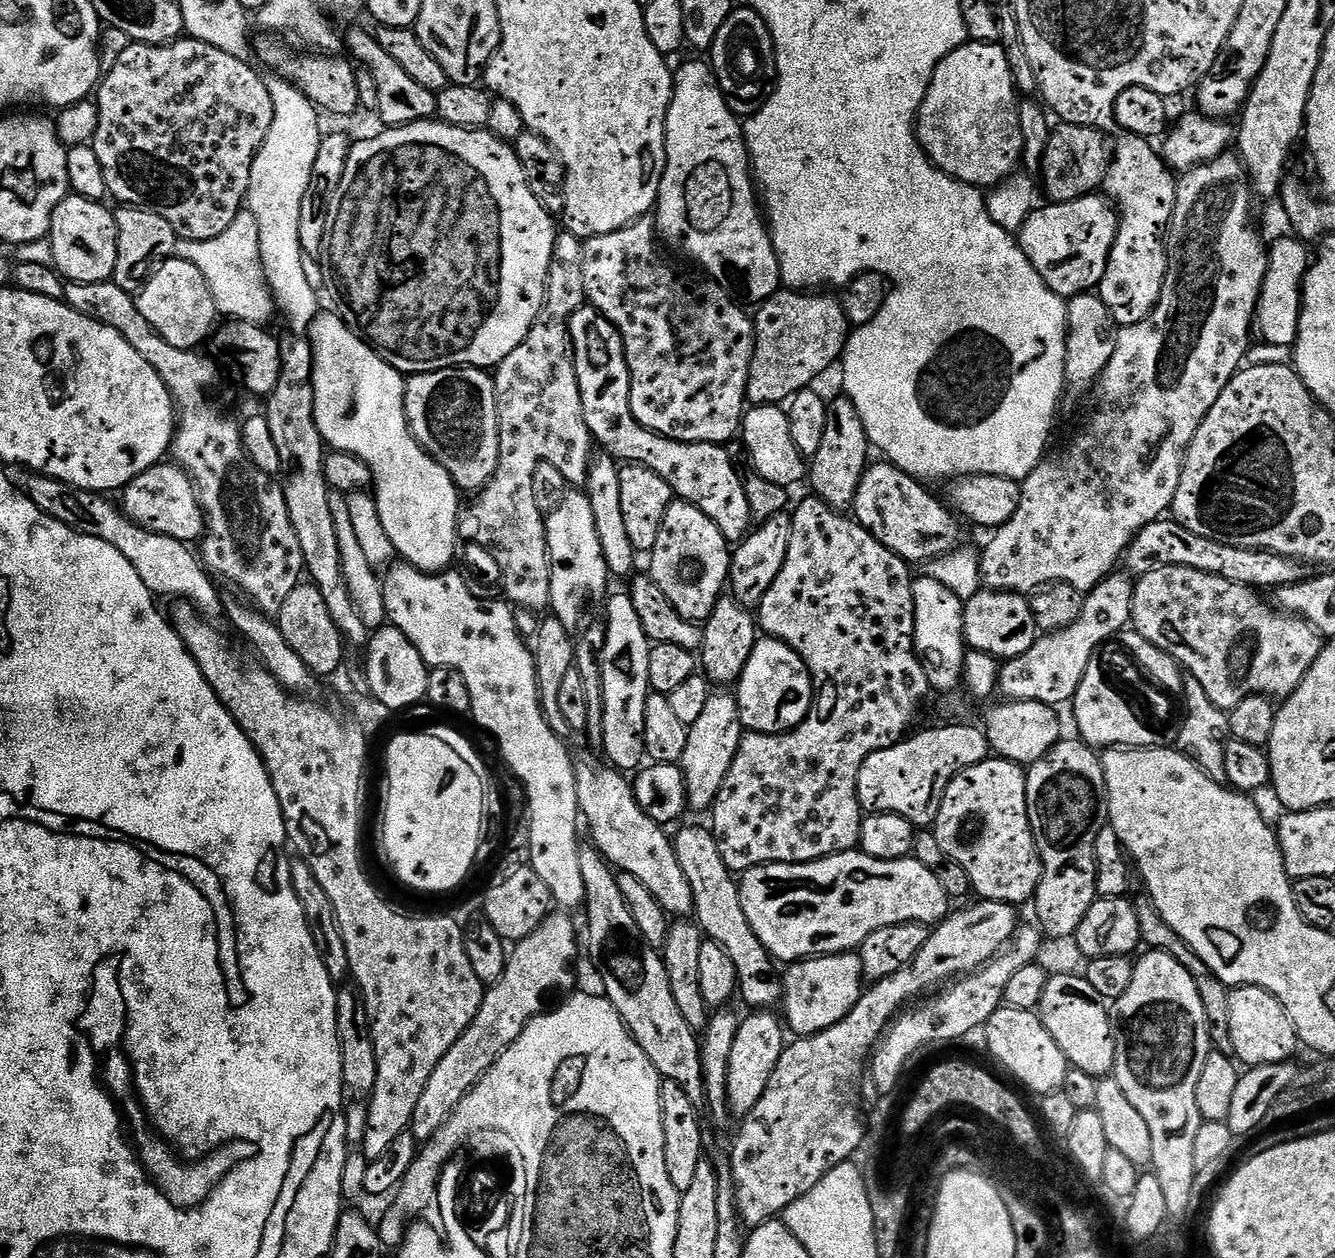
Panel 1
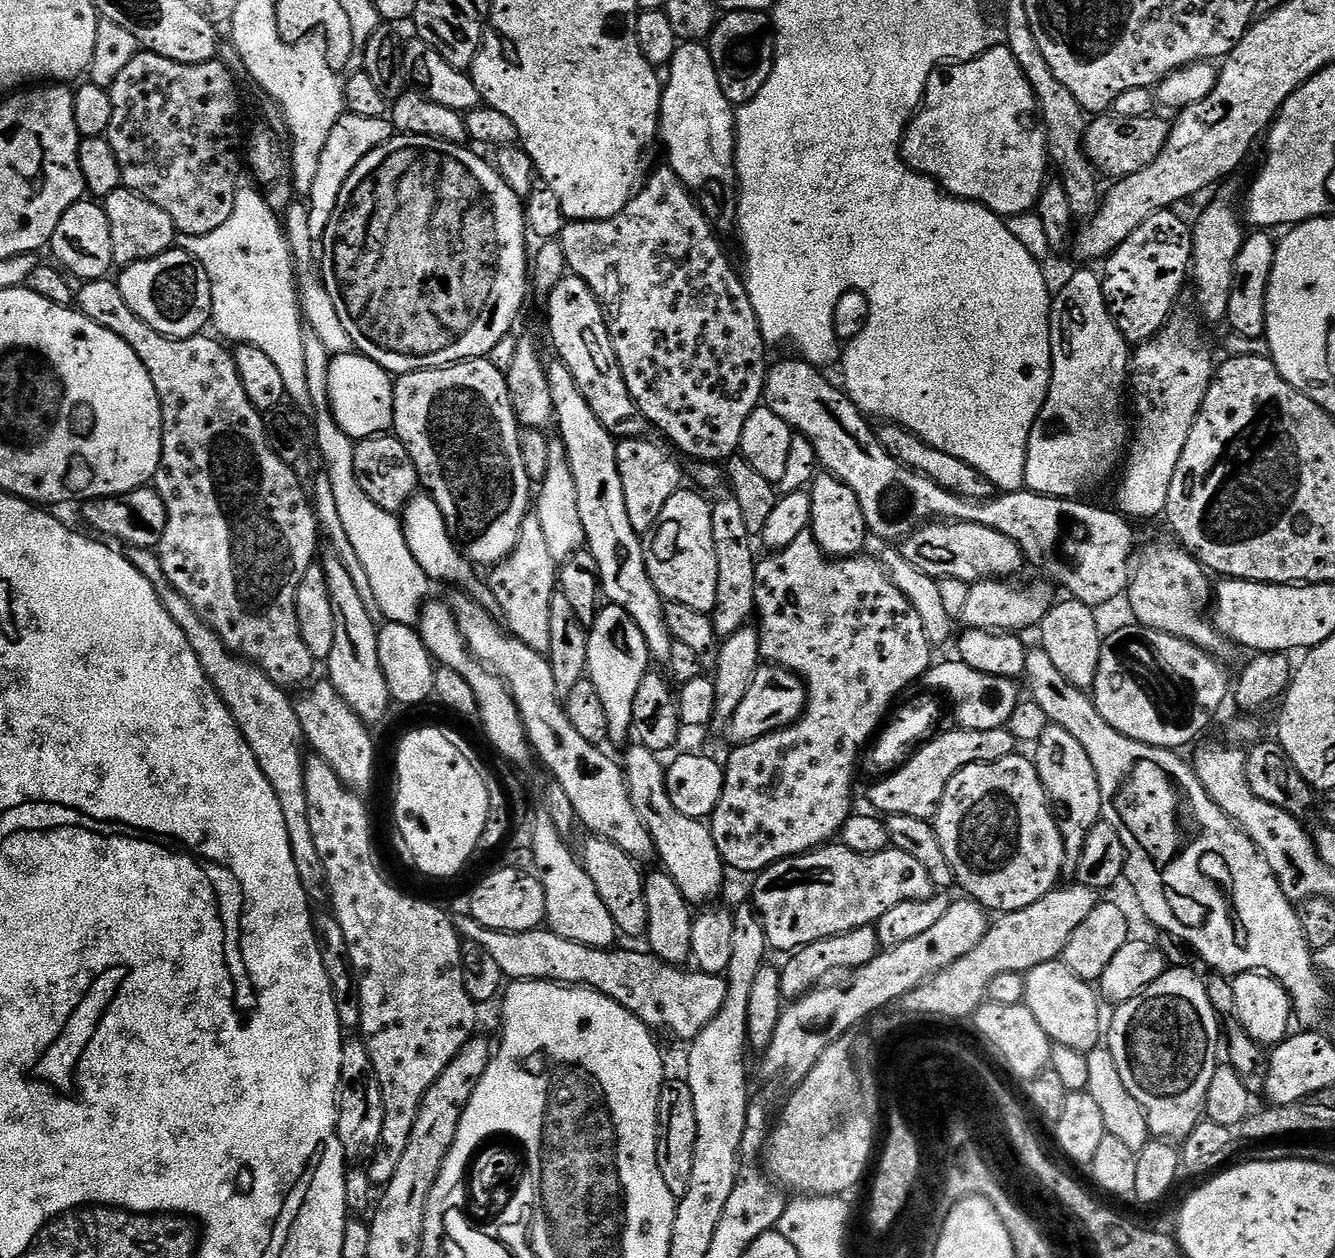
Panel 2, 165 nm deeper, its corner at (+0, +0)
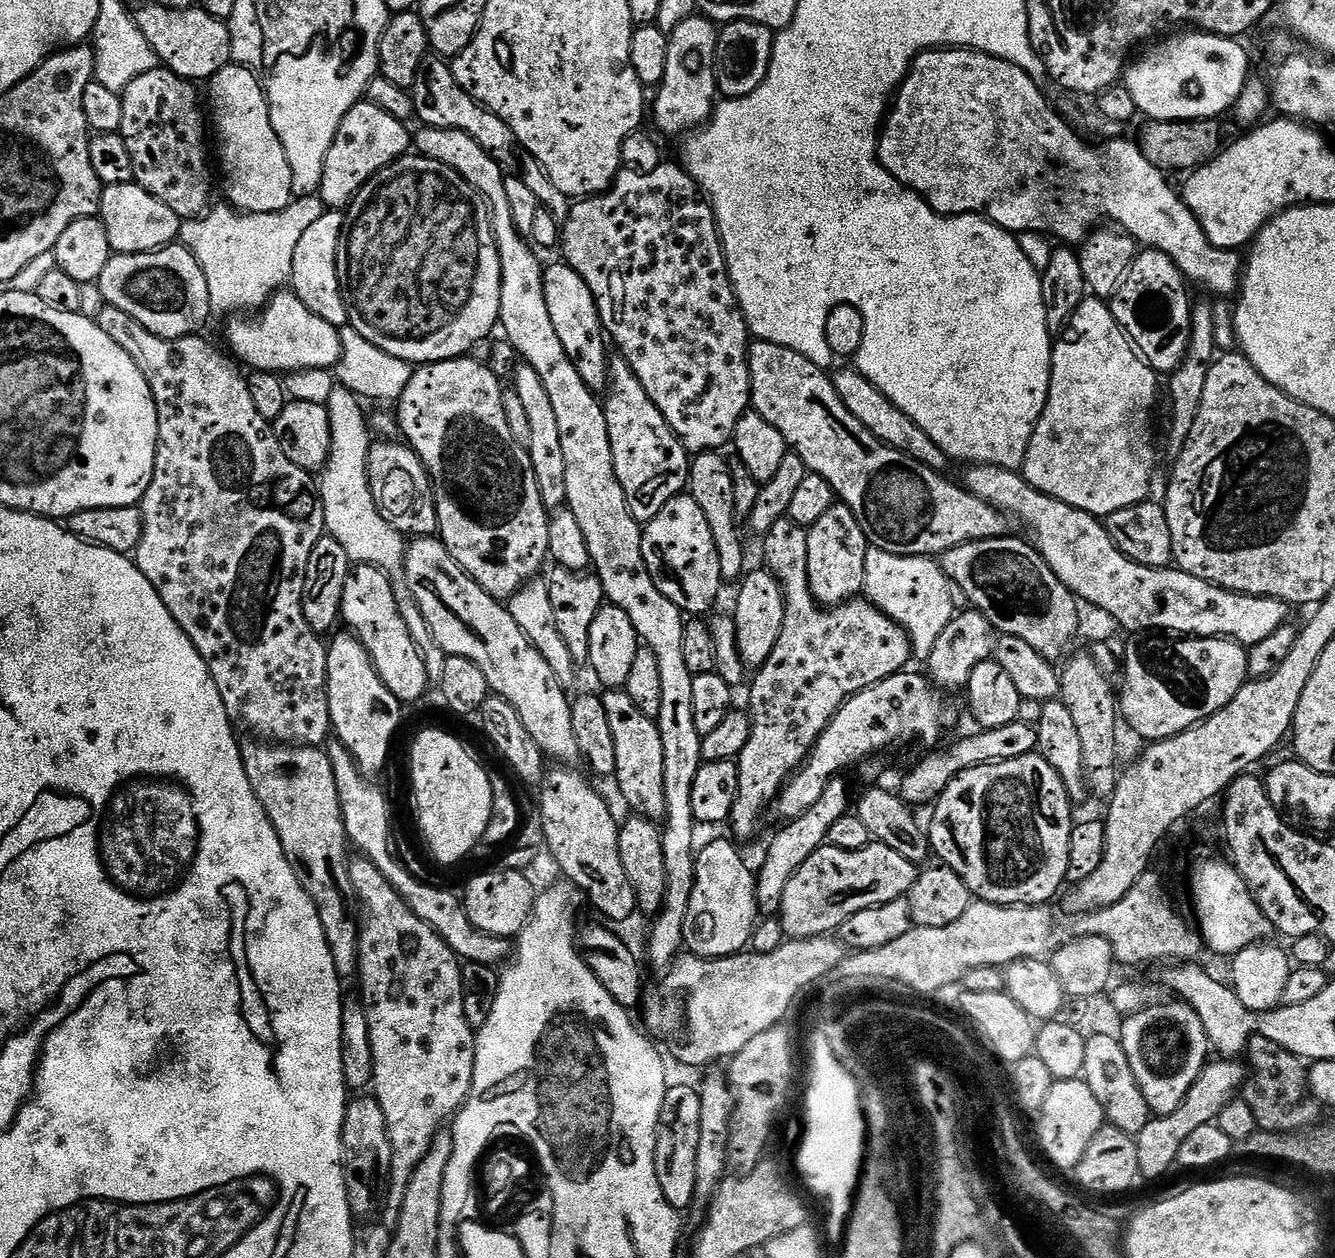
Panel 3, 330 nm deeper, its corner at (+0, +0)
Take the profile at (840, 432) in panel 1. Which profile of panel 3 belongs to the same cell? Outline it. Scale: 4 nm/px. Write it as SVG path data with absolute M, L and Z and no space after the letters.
M843 502L832 505L814 526L808 529L806 542L806 566L808 567L808 585L816 603L825 606L845 604L848 600L855 600L864 591L863 576L865 575L866 556L870 545L866 534L862 534L862 526L858 526L858 518L845 506Z

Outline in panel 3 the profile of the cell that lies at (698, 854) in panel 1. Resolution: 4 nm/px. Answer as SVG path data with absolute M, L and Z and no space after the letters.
M622 690L605 691L603 698L610 731L614 733L614 751L618 754L614 783L620 787L620 796L632 807L635 815L645 816L647 820L663 821L666 816L666 778L659 723L646 718L646 714L634 706L630 694Z

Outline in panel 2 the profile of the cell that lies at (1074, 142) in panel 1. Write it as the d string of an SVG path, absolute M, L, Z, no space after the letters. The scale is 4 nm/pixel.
M1100 114L1088 125L1084 135L1084 153L1101 177L1112 176L1113 181L1122 180L1130 174L1138 174L1138 170L1150 166L1150 162L1158 158L1158 154L1166 146L1169 131L1169 121L1167 119L1164 121L1159 114L1142 118Z

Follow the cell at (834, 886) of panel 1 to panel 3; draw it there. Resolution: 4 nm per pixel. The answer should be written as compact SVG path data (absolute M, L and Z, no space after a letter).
M870 842L862 850L838 850L823 846L786 883L778 913L785 937L793 940L835 933L858 910L907 897L916 881L917 865L890 846Z

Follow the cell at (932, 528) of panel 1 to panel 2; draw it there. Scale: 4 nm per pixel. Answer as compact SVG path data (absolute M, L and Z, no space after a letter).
M929 522L904 537L899 551L906 562L933 578L958 579L969 586L980 580L1016 578L1026 568L1026 557L1006 534L970 522Z

